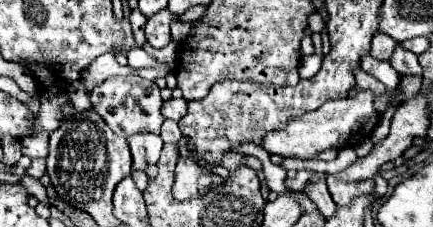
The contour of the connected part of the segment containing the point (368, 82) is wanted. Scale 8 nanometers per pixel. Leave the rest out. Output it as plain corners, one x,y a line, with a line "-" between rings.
360,65
354,67
354,77
356,77
356,85
362,89
372,89
380,95
380,81
376,81
372,75
368,75

